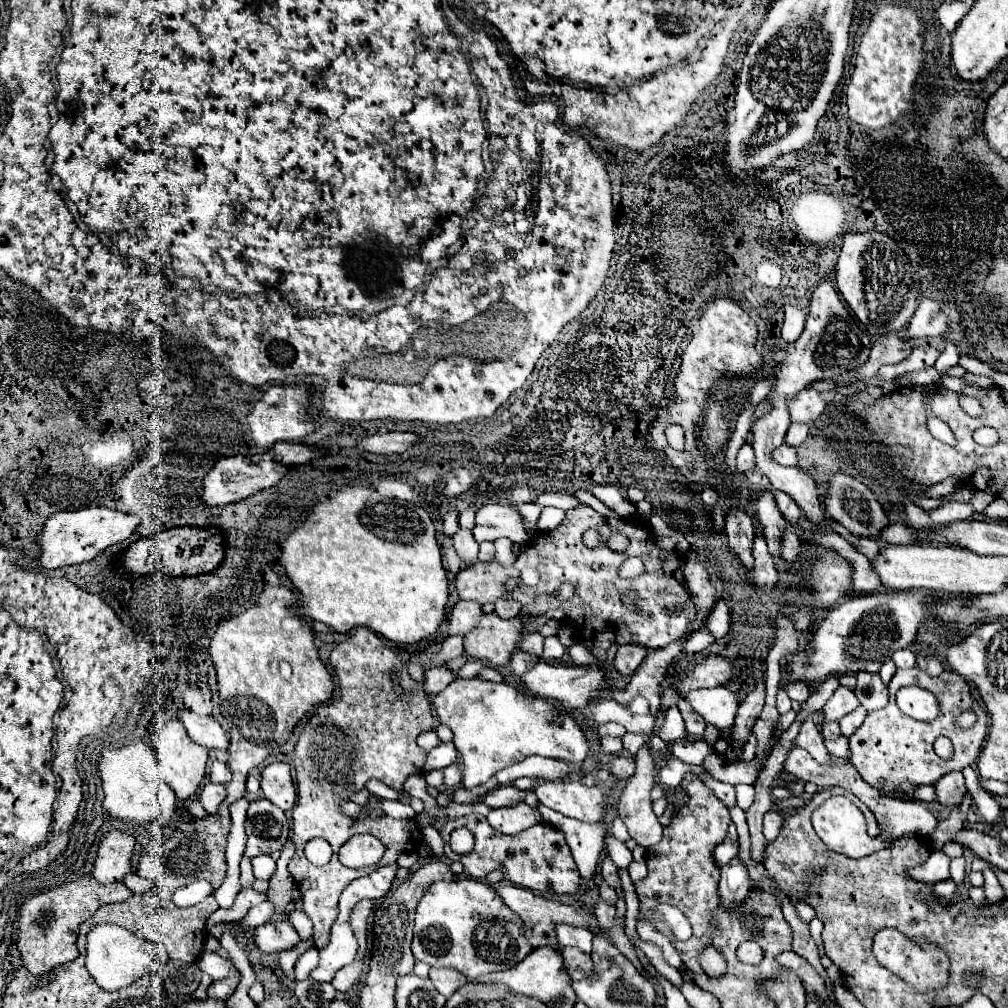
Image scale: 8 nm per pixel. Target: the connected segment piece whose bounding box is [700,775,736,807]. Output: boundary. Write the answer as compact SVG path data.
M700 777L710 789L714 789L714 793L724 801L724 805L726 807L732 807L734 803L736 803L736 791L734 791L734 787L732 785L728 785L728 783L720 783L720 781L716 781L716 779L712 779L712 777Z

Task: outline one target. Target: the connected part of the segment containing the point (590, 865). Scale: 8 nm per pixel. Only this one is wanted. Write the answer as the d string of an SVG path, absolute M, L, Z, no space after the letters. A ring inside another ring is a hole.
M538 805L538 811L546 823L556 825L566 833L566 843L572 849L572 857L578 865L582 879L594 879L596 863L604 849L604 837L608 833L604 823L582 823L578 819L564 817L562 813Z

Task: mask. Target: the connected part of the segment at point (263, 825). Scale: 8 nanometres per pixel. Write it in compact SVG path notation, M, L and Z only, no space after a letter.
M252 801L246 819L246 835L244 857L252 859L282 849L290 835L290 825L284 811L270 801Z

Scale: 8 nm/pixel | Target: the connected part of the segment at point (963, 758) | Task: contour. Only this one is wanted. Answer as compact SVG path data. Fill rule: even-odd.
M918 665L912 669L898 669L892 681L888 683L890 689L890 701L884 709L870 711L864 725L850 737L850 757L848 761L856 767L856 771L862 775L862 779L874 787L882 797L892 799L910 799L910 793L922 785L922 783L936 783L940 777L944 777L950 771L962 771L970 763L976 763L980 755L980 747L986 739L988 729L988 713L986 709L972 699L968 683L954 671L942 671L940 677L932 677L926 671L922 671ZM904 685L918 685L932 691L940 701L940 715L932 723L922 723L916 719L906 717L898 705L896 705L896 691ZM962 709L974 709L978 713L978 723L972 729L958 729L954 725L954 717ZM944 735L954 745L954 757L950 761L940 759L934 753L934 741Z

